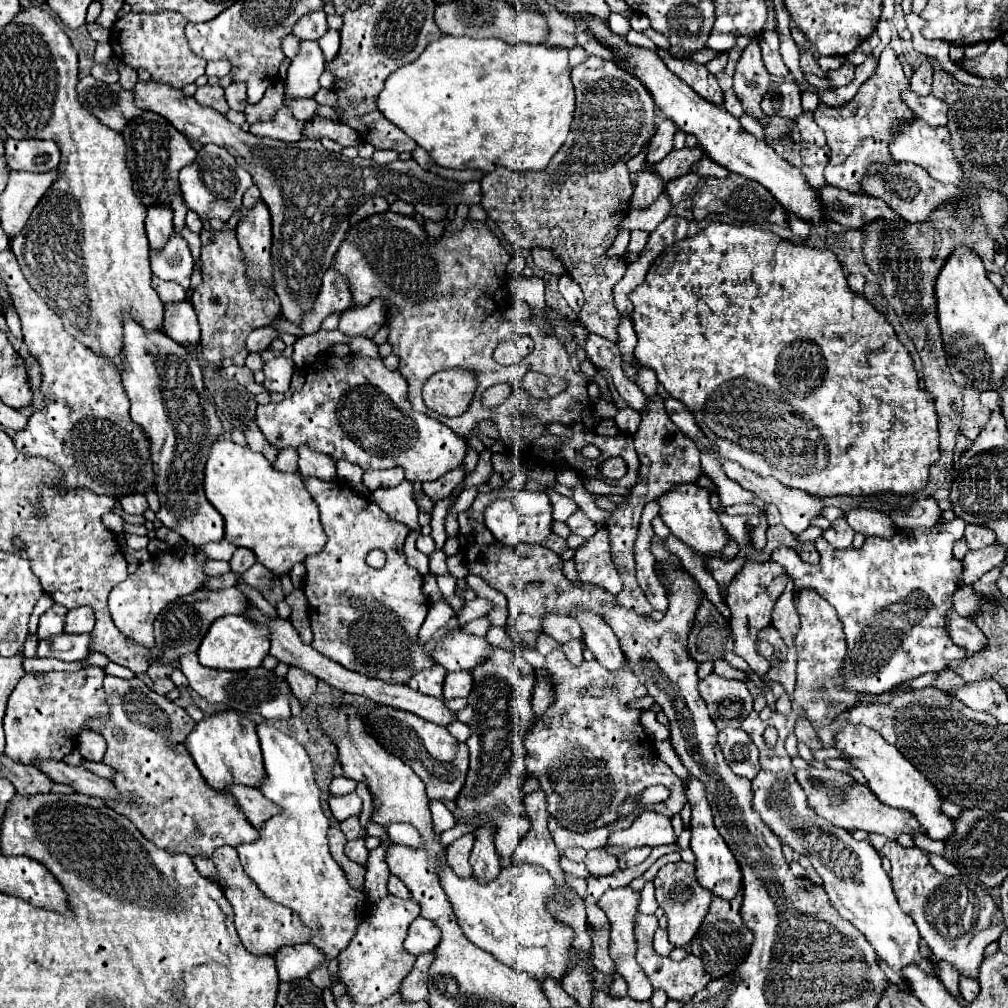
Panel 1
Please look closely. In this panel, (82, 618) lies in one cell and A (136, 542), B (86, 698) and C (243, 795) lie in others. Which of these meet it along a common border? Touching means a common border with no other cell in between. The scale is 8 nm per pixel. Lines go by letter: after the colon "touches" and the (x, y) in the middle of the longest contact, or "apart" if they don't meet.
A: apart
B: apart
C: apart

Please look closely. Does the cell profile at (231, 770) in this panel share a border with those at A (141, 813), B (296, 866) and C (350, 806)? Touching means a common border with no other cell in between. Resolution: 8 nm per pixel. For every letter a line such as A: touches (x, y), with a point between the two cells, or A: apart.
A: touches (197, 765)
B: touches (262, 757)
C: apart

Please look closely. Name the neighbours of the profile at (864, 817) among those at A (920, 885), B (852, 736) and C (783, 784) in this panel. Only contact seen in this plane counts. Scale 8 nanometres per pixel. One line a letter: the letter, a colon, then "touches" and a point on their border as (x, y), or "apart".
A: touches (884, 835)
B: touches (896, 807)
C: touches (814, 810)

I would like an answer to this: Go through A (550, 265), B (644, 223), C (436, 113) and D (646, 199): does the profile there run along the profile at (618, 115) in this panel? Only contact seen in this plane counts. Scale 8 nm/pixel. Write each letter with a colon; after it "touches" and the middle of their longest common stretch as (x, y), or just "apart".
A: touches (553, 254)
B: touches (621, 221)
C: touches (559, 147)
D: touches (632, 192)

